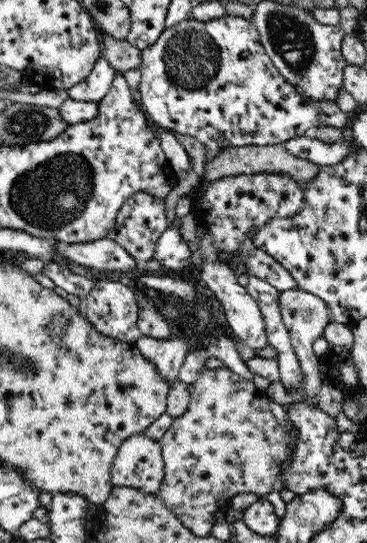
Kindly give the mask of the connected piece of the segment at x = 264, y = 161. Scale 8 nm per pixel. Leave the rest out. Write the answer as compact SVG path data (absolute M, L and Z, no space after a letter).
M272 144L272 145L241 145L242 147L228 147L218 157L214 157L207 161L204 165L204 175L208 181L218 179L228 175L251 174L260 172L286 172L290 176L296 178L299 182L308 182L321 169L321 165L295 157L287 148L286 144Z

